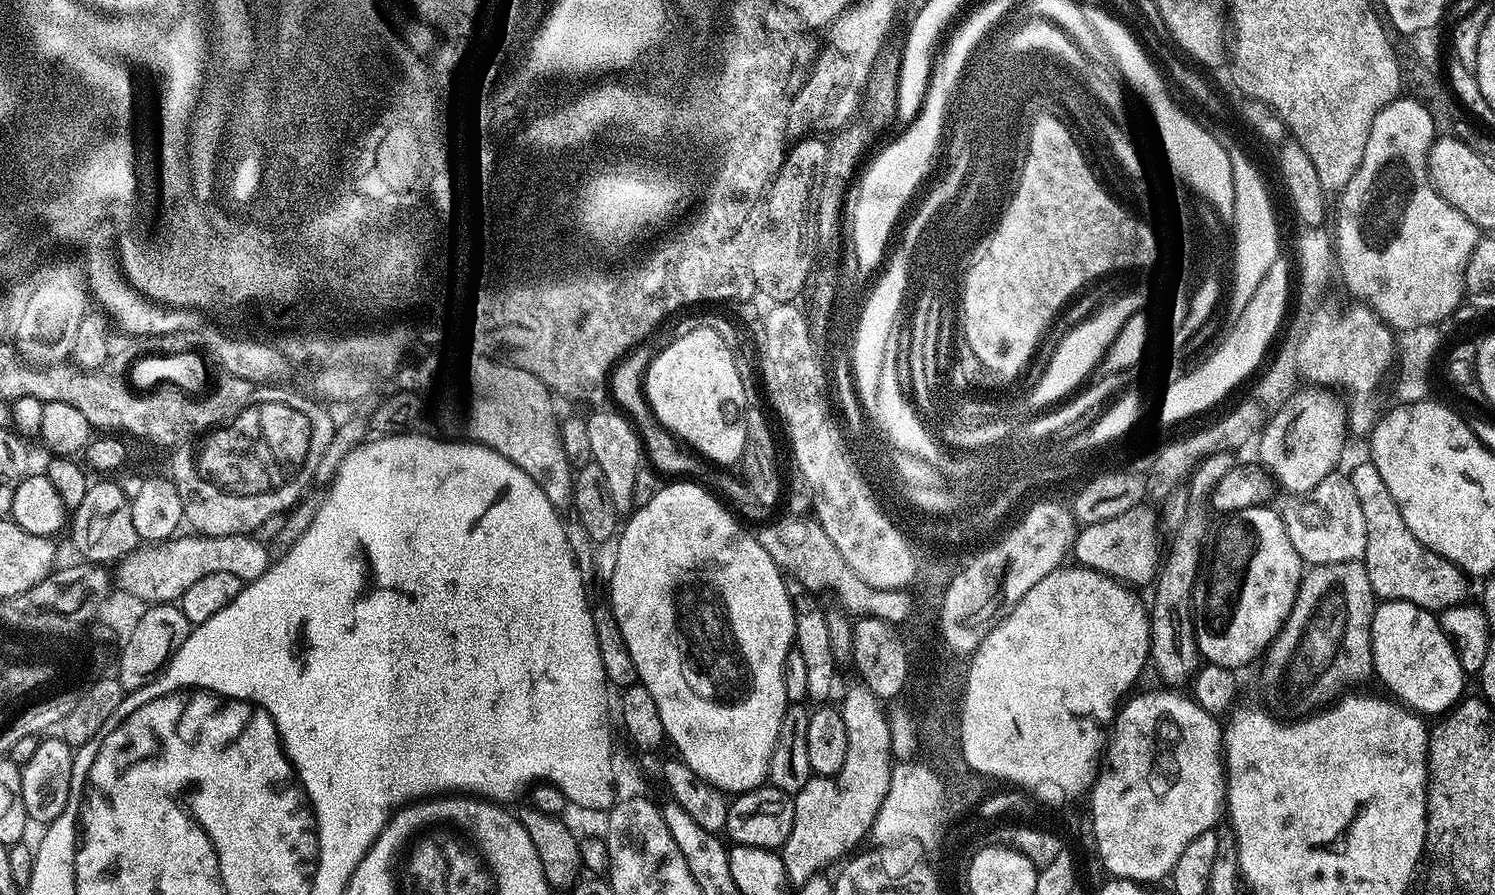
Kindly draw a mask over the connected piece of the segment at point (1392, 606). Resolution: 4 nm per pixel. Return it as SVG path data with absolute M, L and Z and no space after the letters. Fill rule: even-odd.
M1386 600L1377 603L1372 623L1372 667L1389 688L1387 691L1413 712L1444 714L1465 695L1464 667L1458 662L1452 641L1440 629L1437 613L1427 612L1410 602Z

